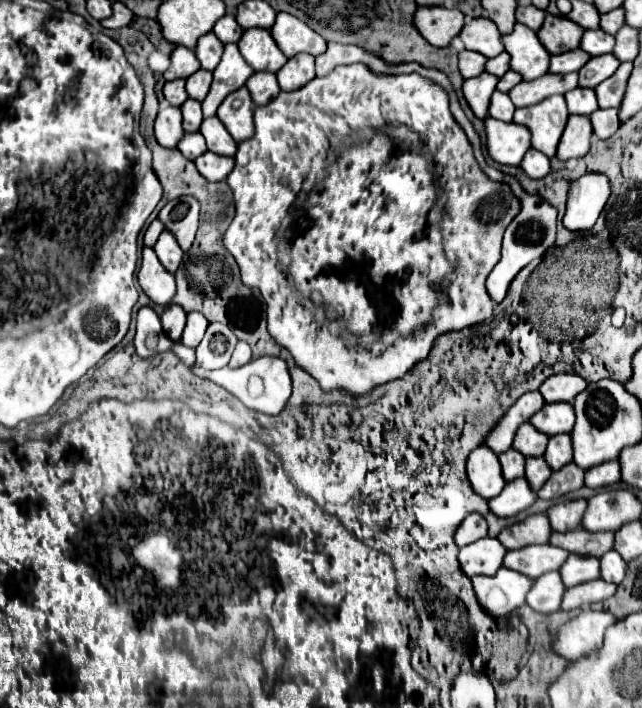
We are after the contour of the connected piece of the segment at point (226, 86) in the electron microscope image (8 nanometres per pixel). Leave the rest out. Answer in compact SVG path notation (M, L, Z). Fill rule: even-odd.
M225 44L223 58L213 72L211 90L203 100L203 116L205 118L215 116L219 104L227 98L227 94L245 86L251 74L253 74L253 68L243 60L237 44Z

